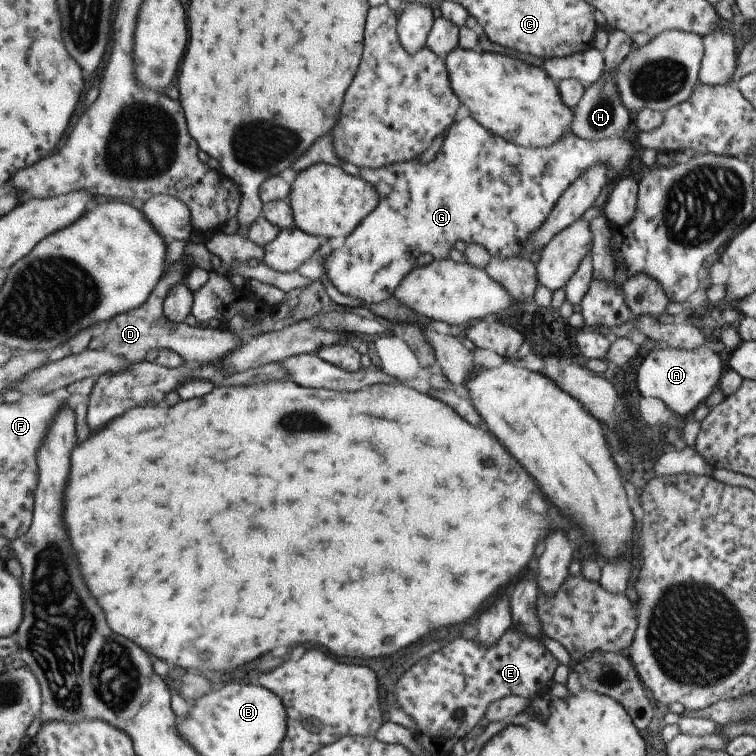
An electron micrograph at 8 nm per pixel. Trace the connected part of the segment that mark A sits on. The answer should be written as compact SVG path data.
M708 344L699 348L658 346L647 352L637 368L635 386L641 397L661 400L671 412L687 418L717 386L721 377L721 359Z

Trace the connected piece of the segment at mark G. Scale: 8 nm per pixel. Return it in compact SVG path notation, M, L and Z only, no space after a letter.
M470 116L459 120L459 122L453 122L448 128L448 132L444 137L444 143L439 148L436 153L436 157L427 163L419 163L417 156L411 158L411 160L405 160L405 162L397 162L397 164L391 164L391 166L381 166L381 168L359 168L359 177L365 182L369 182L373 186L377 196L379 196L377 207L371 210L357 226L355 229L345 238L343 242L343 247L338 250L332 250L330 254L324 256L325 258L325 272L327 279L331 284L331 292L334 297L349 296L349 298L355 298L359 300L361 304L375 304L381 300L385 300L389 296L392 296L397 288L397 284L403 280L403 276L407 276L411 270L415 267L417 258L421 257L421 254L430 254L433 260L443 260L447 258L449 249L453 248L454 243L457 240L464 242L466 244L479 244L483 246L483 249L489 252L490 256L501 256L501 258L506 257L519 257L521 246L527 242L527 236L537 230L541 226L541 222L545 220L545 216L551 212L553 204L557 202L557 198L565 192L569 187L569 184L573 183L575 178L578 178L591 166L595 166L597 162L605 162L609 168L614 169L616 172L621 172L635 156L635 148L633 144L621 134L611 137L610 139L602 139L597 141L582 140L572 134L570 131L565 132L565 136L561 136L561 140L553 142L551 146L547 148L532 148L523 147L520 145L512 144L512 142L505 141L503 138L492 134L491 132L485 132L483 126L479 126L475 120L472 120Z

